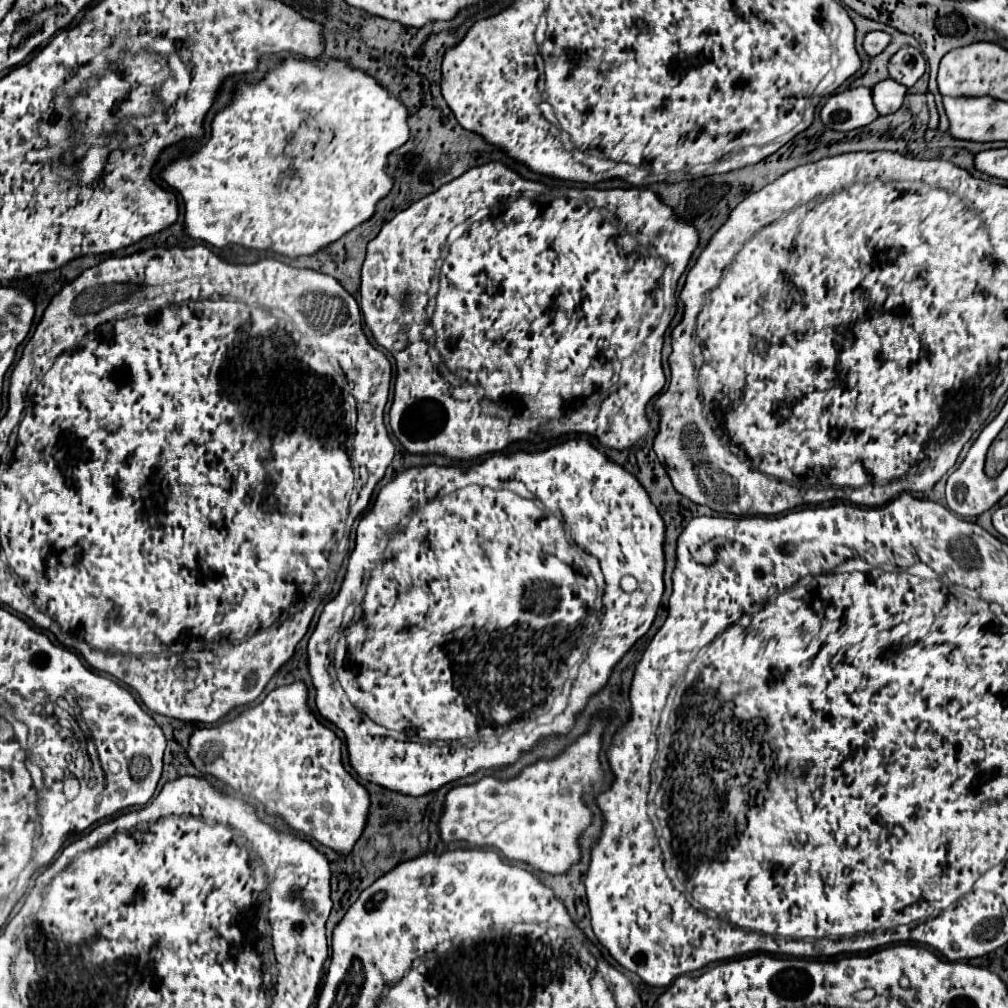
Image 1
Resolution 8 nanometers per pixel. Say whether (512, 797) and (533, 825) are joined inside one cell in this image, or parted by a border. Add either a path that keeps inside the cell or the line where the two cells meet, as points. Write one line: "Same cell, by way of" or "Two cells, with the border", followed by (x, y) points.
Same cell, by way of (517, 820)

